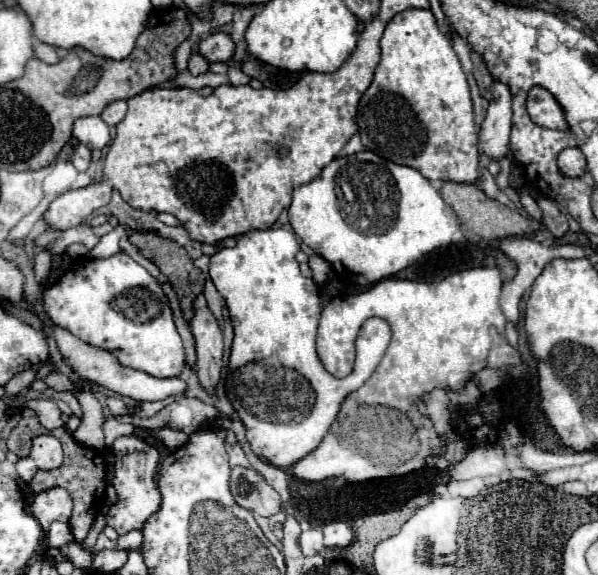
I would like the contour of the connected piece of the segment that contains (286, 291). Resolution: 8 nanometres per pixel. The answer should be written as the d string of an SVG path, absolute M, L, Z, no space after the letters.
M264 229L242 235L234 247L224 247L210 257L210 277L228 305L234 327L228 377L224 381L226 397L234 407L238 419L246 427L246 437L252 451L282 469L290 469L296 461L318 447L318 443L324 439L330 425L334 423L342 401L352 391L362 387L362 383L372 375L372 371L384 357L392 337L390 327L384 319L366 319L355 342L356 358L352 373L344 379L330 375L326 367L322 367L316 353L316 323L320 319L318 287L312 279L300 273L296 261L298 251L300 245L292 231Z

